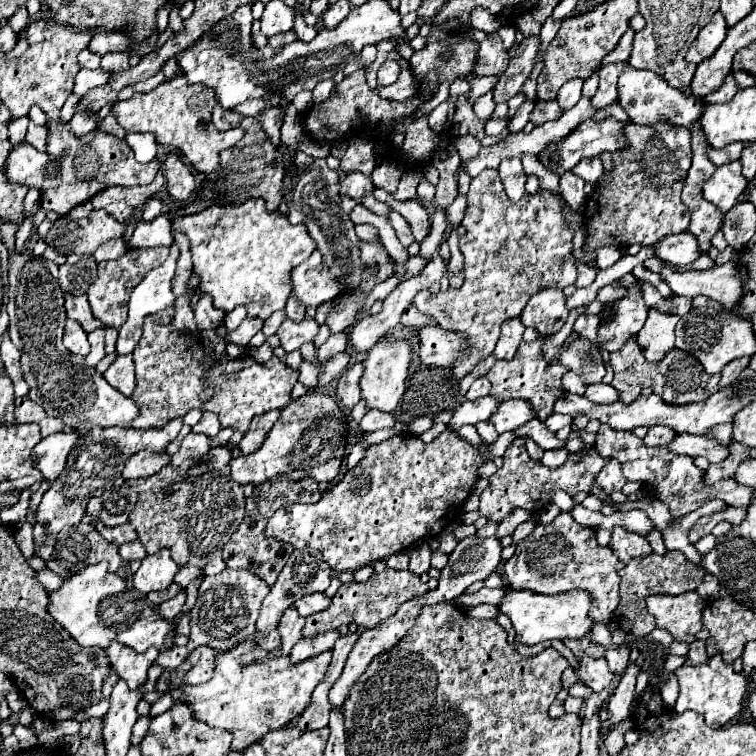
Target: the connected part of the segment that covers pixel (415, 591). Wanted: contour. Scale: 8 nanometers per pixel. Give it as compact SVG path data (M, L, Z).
M386 568L380 574L372 574L372 578L364 584L358 584L358 582L342 584L338 588L336 596L332 598L332 604L326 610L322 610L318 614L310 614L310 618L306 618L302 634L304 634L304 638L314 638L322 632L338 630L340 626L348 626L348 624L374 628L384 618L392 616L400 608L400 604L404 604L406 600L422 594L424 588L426 586L424 586L424 582L420 580L418 574L412 574L410 570L392 570L392 568Z

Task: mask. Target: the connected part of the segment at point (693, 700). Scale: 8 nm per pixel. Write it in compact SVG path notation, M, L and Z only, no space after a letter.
M712 656L708 662L700 664L700 666L684 664L676 670L676 678L680 684L680 694L676 700L676 712L678 714L682 710L696 710L698 714L704 716L708 726L724 726L734 716L740 714L748 682L742 674L734 672L730 664L724 664L720 656Z

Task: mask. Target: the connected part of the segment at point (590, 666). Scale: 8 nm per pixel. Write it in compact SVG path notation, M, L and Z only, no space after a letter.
M584 658L580 662L580 666L576 668L576 674L580 676L580 680L592 688L594 692L602 692L606 688L612 686L614 682L614 674L610 674L608 666L606 666L606 660L604 658Z

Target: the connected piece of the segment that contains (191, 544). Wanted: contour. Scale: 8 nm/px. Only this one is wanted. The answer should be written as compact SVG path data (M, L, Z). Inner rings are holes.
M214 448L214 450L210 450L210 452L208 452L208 454L206 454L206 456L201 458L200 460L186 460L186 462L184 462L183 465L179 466L176 469L171 464L169 464L168 466L162 468L162 470L160 470L160 472L154 474L154 476L150 476L150 478L146 478L146 480L136 480L136 482L124 482L124 484L128 484L128 486L130 486L130 488L134 488L134 490L136 490L136 494L138 494L138 502L136 502L136 504L134 504L134 510L132 510L132 514L130 514L130 518L128 518L128 520L130 520L130 524L132 524L132 526L134 526L134 528L136 528L136 532L138 532L138 538L140 538L140 542L142 542L142 544L144 544L144 548L146 548L146 552L148 552L148 554L156 554L156 552L158 552L158 550L160 550L160 548L170 548L170 550L172 550L172 558L174 558L174 562L176 562L176 564L180 564L180 566L184 566L184 564L190 564L190 566L198 566L198 568L204 568L204 566L206 566L206 562L208 562L208 560L210 560L210 558L214 558L214 556L218 556L218 554L222 554L222 546L224 546L224 544L226 544L226 542L228 542L228 540L230 540L230 536L232 536L232 534L234 534L234 530L236 530L236 526L238 526L238 524L240 524L240 522L242 522L242 518L244 518L244 494L242 494L242 486L240 486L240 484L238 484L238 482L234 482L234 480L232 480L232 478L230 478L230 474L228 474L228 460L230 460L230 456L232 456L232 454L230 454L230 452L228 452L228 450L226 450L226 448ZM206 458L212 458L212 462L214 462L214 464L210 464L210 466L208 466L208 468L214 468L214 470L204 470L204 472L200 472L200 474L196 474L196 476L186 476L187 471L189 469L199 466L202 462L204 462L204 460L206 460ZM184 476L186 476L186 478L182 478L182 480L180 480L180 482L178 482L178 486L176 486L176 488L174 488L174 490L172 490L172 494L168 494L168 496L166 496L166 494L162 494L162 492L160 492L160 488L166 488L166 486L168 486L168 484L171 484L177 478L184 477Z

